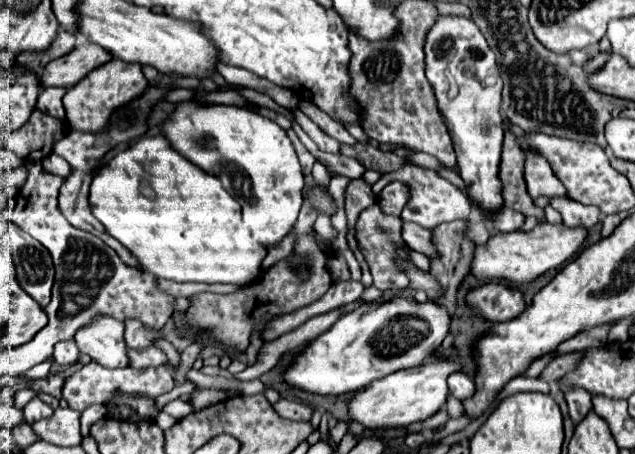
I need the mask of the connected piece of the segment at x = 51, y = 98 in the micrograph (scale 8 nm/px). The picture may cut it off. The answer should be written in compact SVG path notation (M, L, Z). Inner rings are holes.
M43 88L39 98L37 98L37 110L41 112L47 112L49 116L55 116L59 120L65 118L65 112L63 112L63 104L61 104L61 98L63 98L65 90L61 88Z

